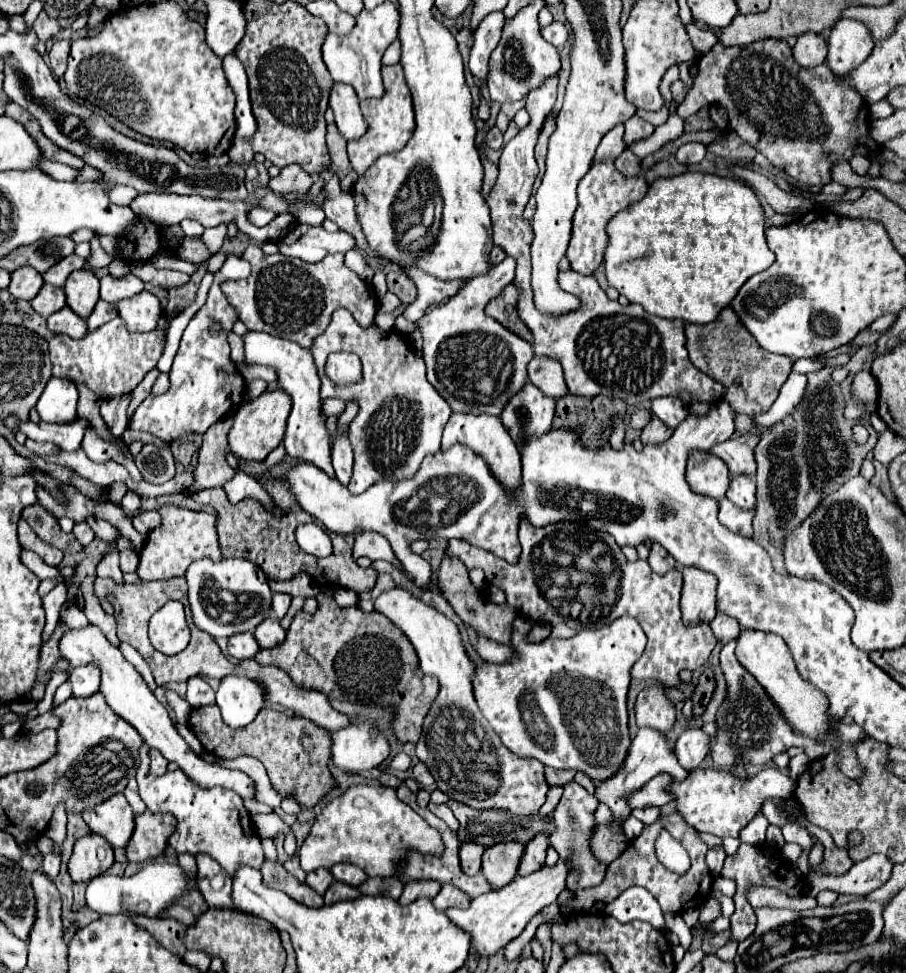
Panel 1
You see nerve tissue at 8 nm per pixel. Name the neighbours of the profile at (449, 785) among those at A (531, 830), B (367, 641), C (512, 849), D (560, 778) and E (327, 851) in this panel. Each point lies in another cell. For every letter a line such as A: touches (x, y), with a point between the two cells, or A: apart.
A: touches (491, 808)
B: touches (418, 664)
C: apart
D: touches (545, 777)
E: apart

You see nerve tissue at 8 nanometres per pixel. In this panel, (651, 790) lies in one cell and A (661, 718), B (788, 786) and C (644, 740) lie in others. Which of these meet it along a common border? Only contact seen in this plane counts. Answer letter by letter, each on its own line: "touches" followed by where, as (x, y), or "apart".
A: apart
B: touches (670, 791)
C: touches (645, 784)

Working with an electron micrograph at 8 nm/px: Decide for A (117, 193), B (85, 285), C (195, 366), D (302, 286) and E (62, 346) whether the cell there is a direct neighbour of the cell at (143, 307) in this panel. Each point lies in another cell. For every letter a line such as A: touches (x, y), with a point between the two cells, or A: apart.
A: apart
B: apart
C: apart
D: apart
E: touches (138, 332)

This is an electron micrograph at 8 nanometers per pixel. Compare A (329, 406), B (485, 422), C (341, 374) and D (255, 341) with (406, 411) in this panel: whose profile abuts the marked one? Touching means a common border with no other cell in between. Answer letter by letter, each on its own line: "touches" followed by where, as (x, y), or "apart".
A: touches (334, 398)
B: touches (443, 430)
C: touches (346, 352)
D: touches (316, 372)

